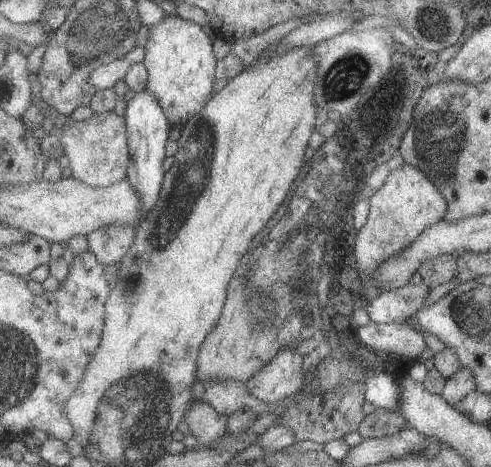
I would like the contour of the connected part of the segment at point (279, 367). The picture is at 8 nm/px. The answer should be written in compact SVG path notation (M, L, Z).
M295 348L279 349L246 380L248 391L270 405L300 393L304 384L302 360Z

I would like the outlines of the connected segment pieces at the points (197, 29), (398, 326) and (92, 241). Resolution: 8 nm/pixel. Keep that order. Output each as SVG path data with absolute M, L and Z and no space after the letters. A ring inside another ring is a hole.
M164 14L156 25L146 30L150 30L150 34L143 47L142 63L148 74L145 90L161 107L170 126L181 128L211 96L217 62L211 51L212 40L198 24L186 21L177 14Z
M409 322L366 323L352 330L357 340L376 354L416 358L431 342L423 333L413 330Z
M103 225L85 235L88 250L101 265L119 263L133 244L135 228L131 225Z

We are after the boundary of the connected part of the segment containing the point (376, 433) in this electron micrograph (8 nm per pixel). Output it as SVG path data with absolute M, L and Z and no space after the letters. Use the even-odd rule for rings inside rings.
M374 409L363 417L356 431L361 439L372 439L395 434L403 427L407 427L405 419L397 410Z

